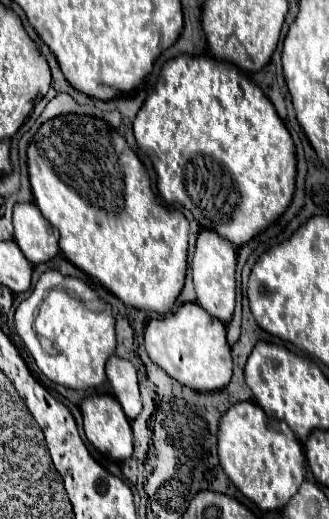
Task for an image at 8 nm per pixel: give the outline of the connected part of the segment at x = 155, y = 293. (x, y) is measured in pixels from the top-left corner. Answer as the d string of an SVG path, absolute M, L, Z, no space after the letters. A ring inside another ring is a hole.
M59 115L41 125L29 143L27 163L35 205L43 217L59 229L59 247L63 255L75 267L95 277L127 307L161 315L169 313L185 283L189 221L181 211L173 211L157 199L145 165L117 129L97 117Z

